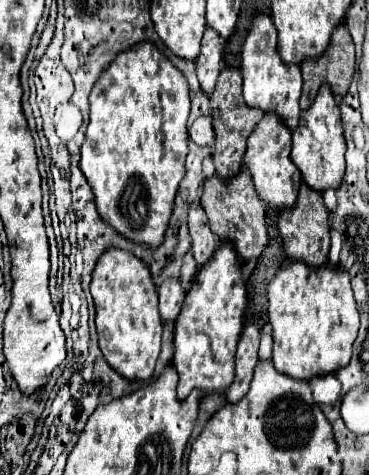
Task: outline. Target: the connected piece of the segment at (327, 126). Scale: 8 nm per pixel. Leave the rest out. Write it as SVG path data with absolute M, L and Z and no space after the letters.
M325 83L319 87L319 93L309 109L301 111L299 125L293 129L293 145L291 145L291 161L303 173L303 181L311 185L315 191L335 189L343 177L345 169L345 139L341 127L341 115L337 99L331 87Z

